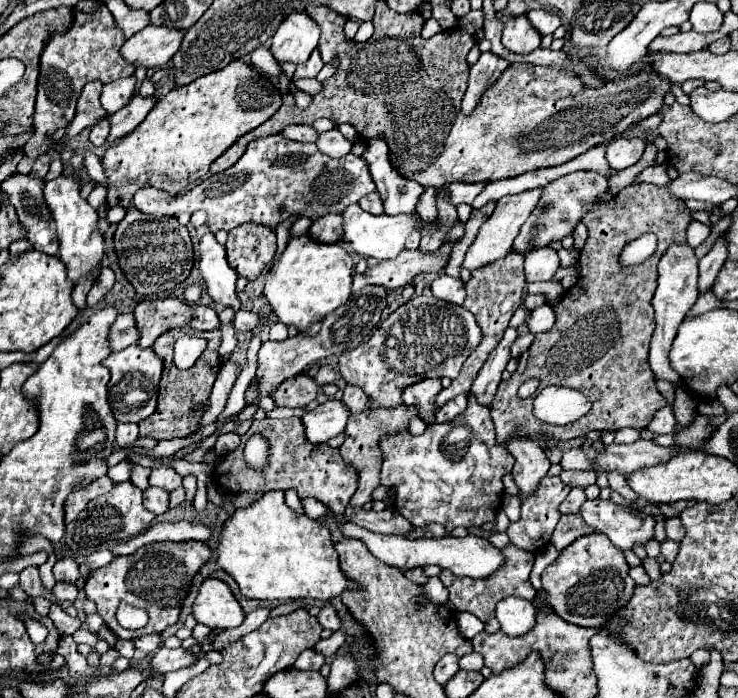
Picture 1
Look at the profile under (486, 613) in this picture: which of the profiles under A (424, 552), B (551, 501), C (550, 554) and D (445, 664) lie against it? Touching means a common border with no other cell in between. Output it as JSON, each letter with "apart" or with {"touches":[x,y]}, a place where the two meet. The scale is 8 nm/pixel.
{"A":{"touches":[477,578]},"B":{"touches":[522,549]},"C":{"touches":[529,574]},"D":"apart"}

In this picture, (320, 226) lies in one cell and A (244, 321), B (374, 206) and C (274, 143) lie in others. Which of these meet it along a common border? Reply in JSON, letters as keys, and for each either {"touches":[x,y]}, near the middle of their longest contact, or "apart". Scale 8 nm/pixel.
{"A":"apart","B":"apart","C":{"touches":[326,214]}}

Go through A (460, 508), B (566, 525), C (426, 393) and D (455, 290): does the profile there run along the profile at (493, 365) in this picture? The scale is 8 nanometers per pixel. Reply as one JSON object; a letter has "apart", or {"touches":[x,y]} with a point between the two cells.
{"A":{"touches":[478,399]},"B":"apart","C":"apart","D":"apart"}

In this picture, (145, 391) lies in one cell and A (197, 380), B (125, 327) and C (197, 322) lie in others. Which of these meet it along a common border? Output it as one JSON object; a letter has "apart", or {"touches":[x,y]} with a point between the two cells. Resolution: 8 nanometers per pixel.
{"A":{"touches":[158,384]},"B":{"touches":[123,348]},"C":{"touches":[142,348]}}

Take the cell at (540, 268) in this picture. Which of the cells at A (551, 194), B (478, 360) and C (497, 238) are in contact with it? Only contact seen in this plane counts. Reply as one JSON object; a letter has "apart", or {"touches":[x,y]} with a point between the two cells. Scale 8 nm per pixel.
{"A":{"touches":[536,248]},"B":{"touches":[524,270]},"C":"apart"}

